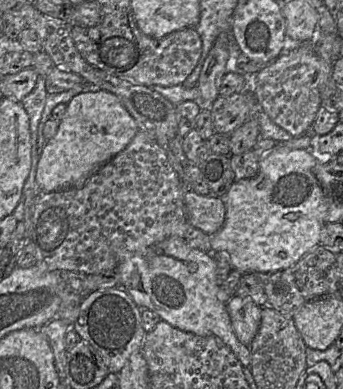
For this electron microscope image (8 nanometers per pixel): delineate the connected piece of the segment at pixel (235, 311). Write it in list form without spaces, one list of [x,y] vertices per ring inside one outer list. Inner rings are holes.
[[[236,294],[227,303],[233,330],[239,341],[249,349],[261,323],[262,308],[250,297]]]

